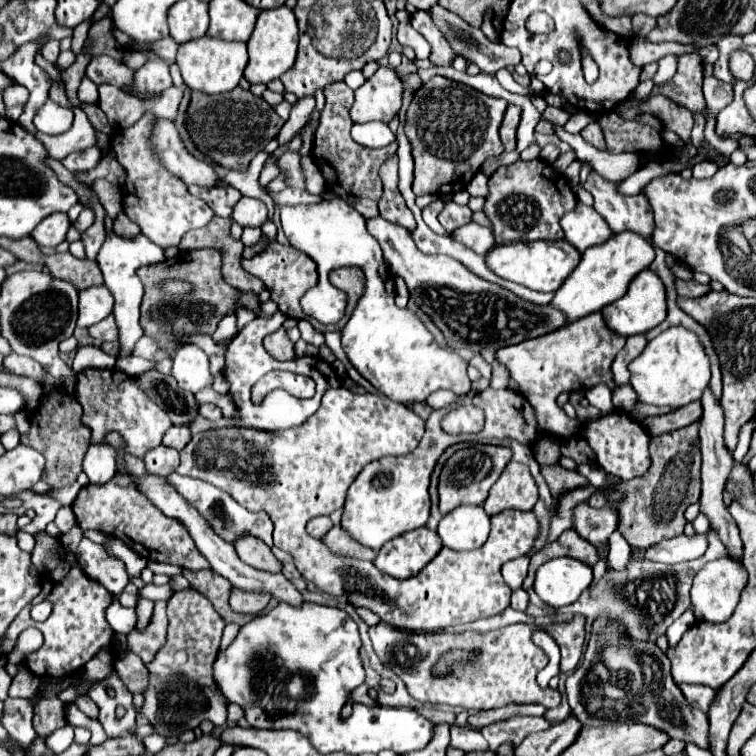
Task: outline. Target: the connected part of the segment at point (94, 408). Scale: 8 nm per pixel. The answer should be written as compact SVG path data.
M90 368L76 374L76 400L80 402L84 414L82 424L90 428L90 444L104 444L108 432L118 432L124 438L128 454L144 458L148 450L162 444L162 436L172 426L166 412L162 412L144 390L138 386L136 376L128 376L118 368Z

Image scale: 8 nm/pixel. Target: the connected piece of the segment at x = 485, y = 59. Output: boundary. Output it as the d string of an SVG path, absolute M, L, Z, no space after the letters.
M434 6L430 8L434 24L444 32L452 48L462 56L474 62L482 72L494 74L508 64L520 64L520 52L516 48L508 48L502 42L490 42L482 30L472 28L454 12L446 8Z

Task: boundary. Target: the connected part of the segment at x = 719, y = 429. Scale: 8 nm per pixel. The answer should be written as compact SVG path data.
M708 386L704 390L704 396L700 398L702 408L704 408L704 416L700 422L700 452L702 452L702 498L700 498L700 510L710 518L710 526L714 528L714 532L720 536L720 540L726 544L728 554L732 558L742 558L742 544L740 544L740 534L736 528L736 522L732 520L732 516L728 514L728 508L722 502L722 492L724 492L724 484L728 480L728 472L734 464L732 454L728 448L724 448L724 410L720 406L720 402L716 400L716 396L712 396L712 388Z

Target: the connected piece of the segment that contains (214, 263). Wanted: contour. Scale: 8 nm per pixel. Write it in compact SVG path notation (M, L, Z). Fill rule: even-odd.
M202 248L202 250L192 250L192 252L180 252L174 260L160 262L154 266L142 266L138 268L138 278L144 284L144 298L142 298L142 316L140 316L140 326L148 336L152 336L166 352L174 354L182 344L176 340L186 336L186 334L214 334L218 322L230 314L236 312L238 306L244 306L252 312L258 312L260 300L254 292L242 292L232 286L228 286L222 280L220 274L222 266L222 252L218 248ZM178 278L178 280L188 280L196 292L192 296L168 296L168 292L162 292L160 284L164 280Z

